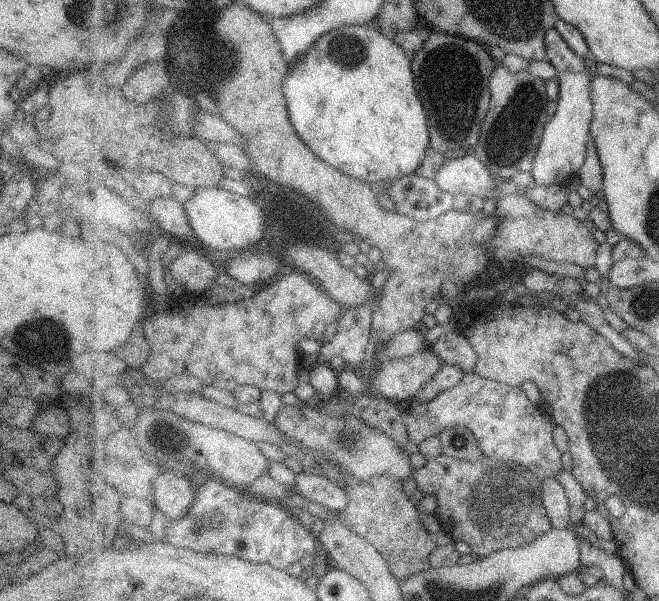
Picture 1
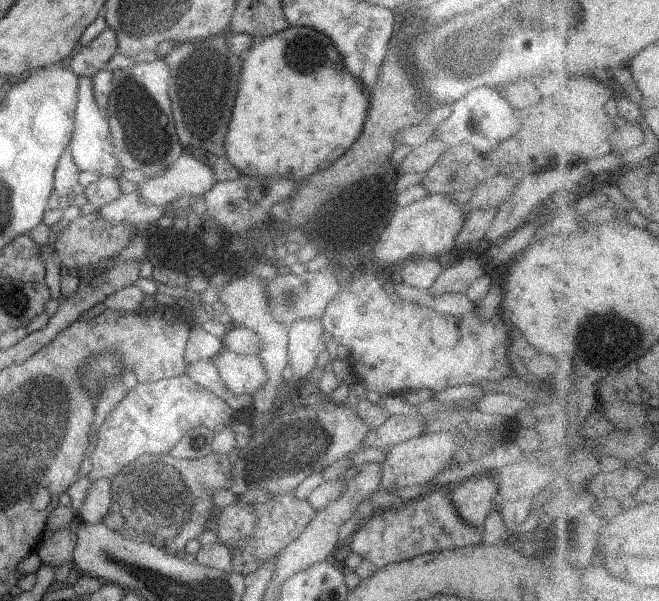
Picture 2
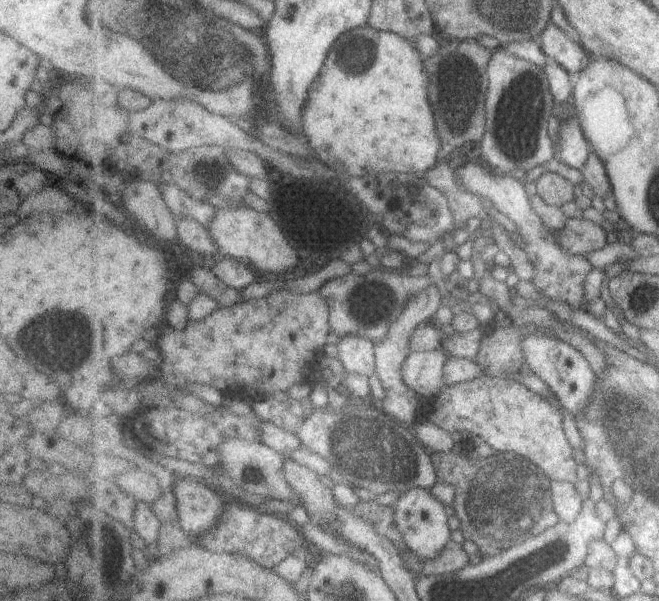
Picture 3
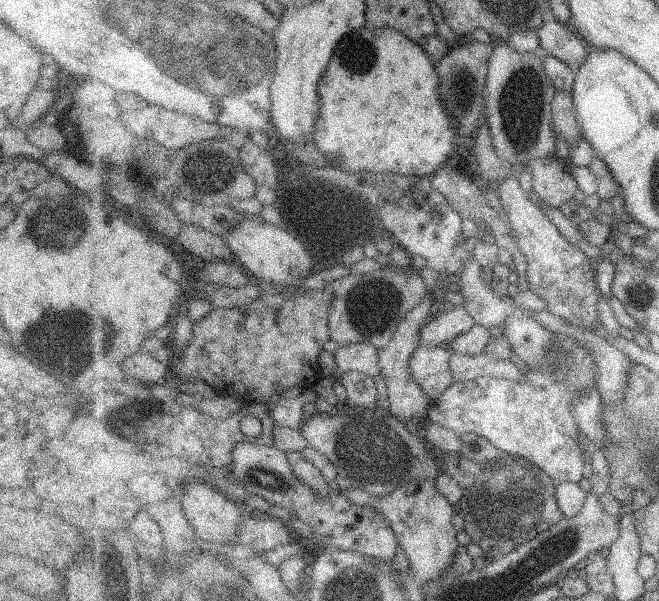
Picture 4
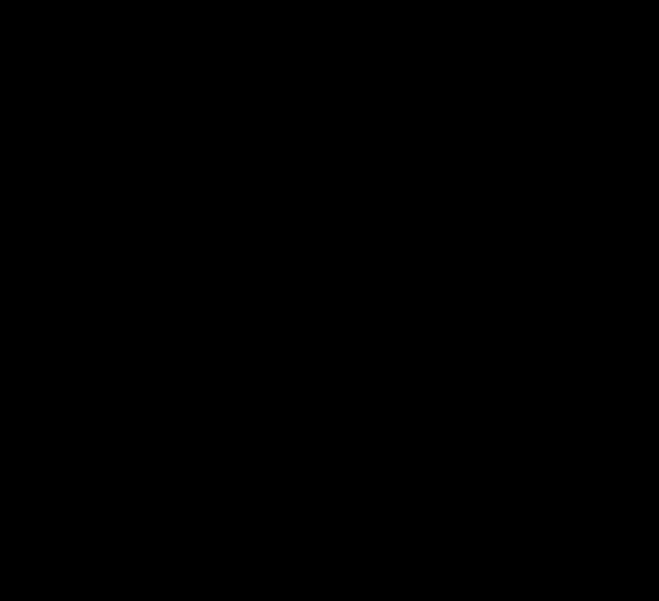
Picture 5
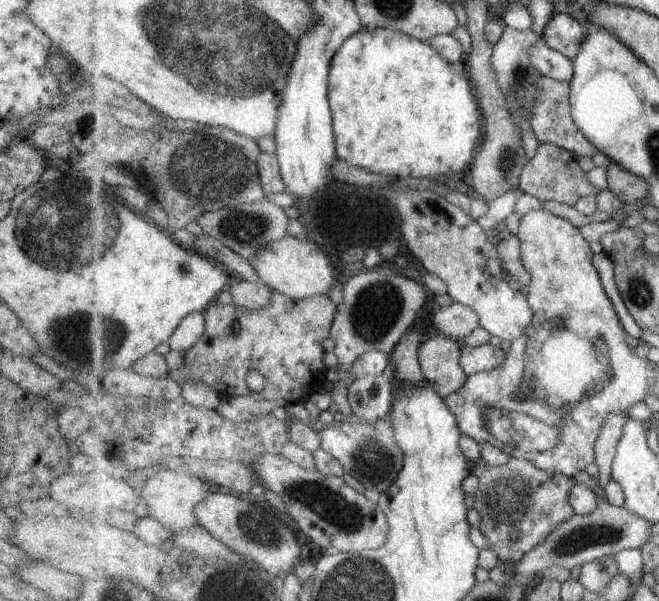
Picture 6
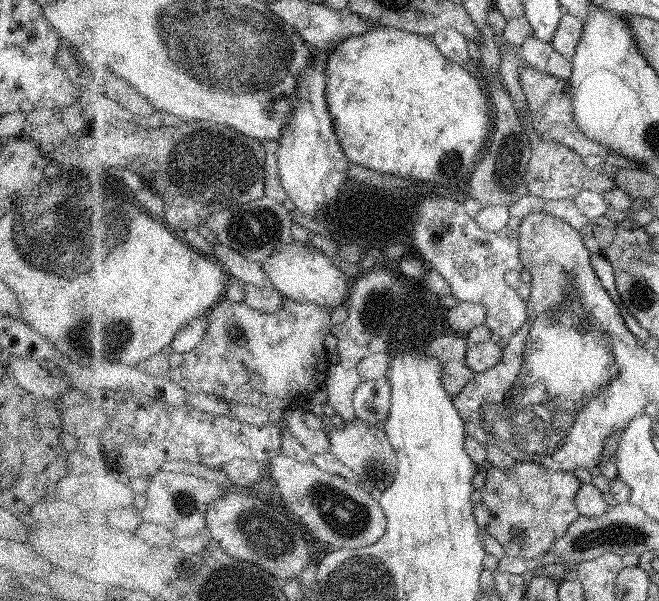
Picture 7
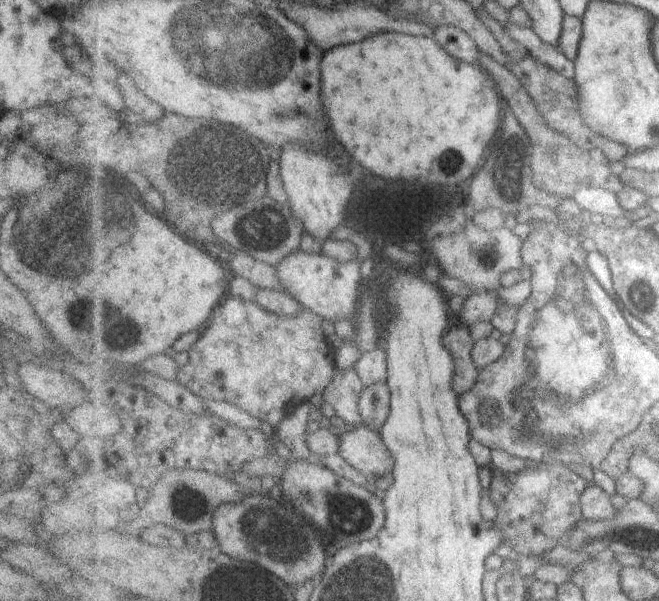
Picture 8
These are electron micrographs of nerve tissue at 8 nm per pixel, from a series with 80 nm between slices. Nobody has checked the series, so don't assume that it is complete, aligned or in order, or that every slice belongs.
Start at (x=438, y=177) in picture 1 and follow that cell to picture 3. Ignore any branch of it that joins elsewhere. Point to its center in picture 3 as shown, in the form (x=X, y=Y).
(x=561, y=276)

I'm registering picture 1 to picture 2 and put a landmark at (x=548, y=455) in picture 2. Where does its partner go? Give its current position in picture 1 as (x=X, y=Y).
(x=110, y=455)

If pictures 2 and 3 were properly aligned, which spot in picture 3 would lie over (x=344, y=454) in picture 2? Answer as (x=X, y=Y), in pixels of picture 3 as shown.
(x=314, y=454)

